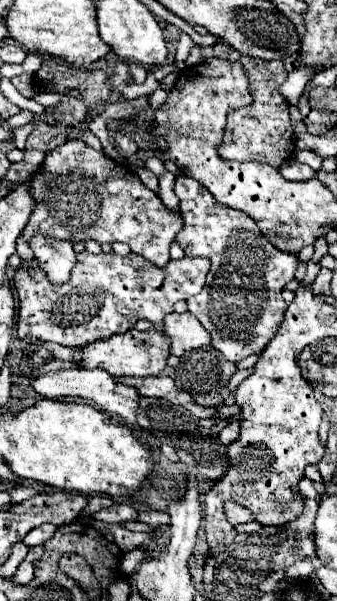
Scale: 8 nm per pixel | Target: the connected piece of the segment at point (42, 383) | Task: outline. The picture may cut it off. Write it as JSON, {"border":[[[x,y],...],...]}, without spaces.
{"border":[[[72,368],[72,370],[60,370],[60,372],[50,372],[44,374],[36,380],[30,382],[32,388],[46,398],[60,398],[60,396],[78,396],[78,398],[86,398],[90,402],[94,402],[100,410],[120,418],[124,424],[136,424],[136,410],[140,404],[140,394],[136,394],[136,390],[132,390],[132,386],[120,384],[116,382],[116,378],[112,374],[108,374],[106,370],[84,370],[84,368]]]}

